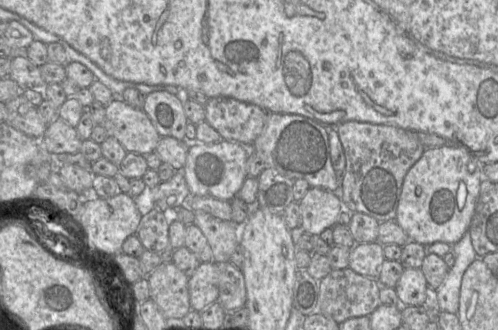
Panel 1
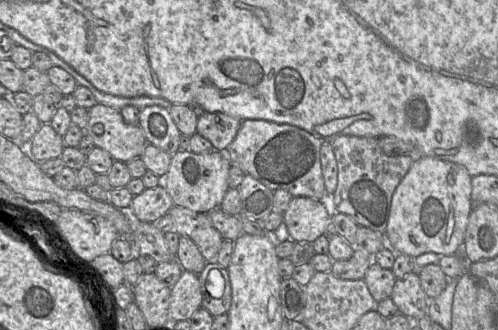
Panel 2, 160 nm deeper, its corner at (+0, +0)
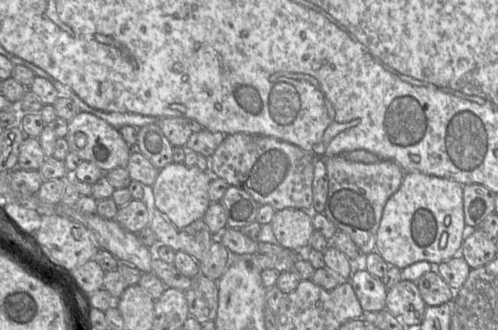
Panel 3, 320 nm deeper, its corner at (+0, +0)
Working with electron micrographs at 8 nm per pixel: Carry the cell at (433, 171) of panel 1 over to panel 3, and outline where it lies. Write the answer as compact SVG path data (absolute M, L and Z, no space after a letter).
M409 172L384 206L375 251L390 266L400 269L419 261L439 264L454 256L466 234L463 185L447 178Z

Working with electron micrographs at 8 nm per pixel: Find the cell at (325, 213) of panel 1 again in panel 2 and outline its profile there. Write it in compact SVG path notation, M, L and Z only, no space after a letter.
M305 196L294 197L283 213L290 239L297 243L313 243L324 234L330 218L321 200Z

